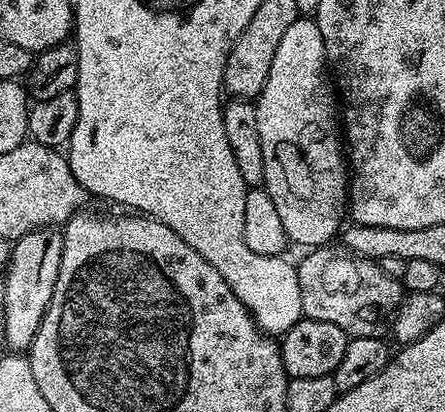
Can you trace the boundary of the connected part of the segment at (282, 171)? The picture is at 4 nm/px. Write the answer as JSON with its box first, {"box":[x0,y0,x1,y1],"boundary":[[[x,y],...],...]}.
{"box":[255,17,351,249],"boundary":[[[299,17],[288,27],[287,33],[279,41],[279,49],[275,49],[271,73],[267,73],[267,81],[255,102],[259,117],[259,141],[263,145],[265,166],[263,187],[275,203],[288,242],[293,245],[298,243],[301,249],[332,244],[333,234],[342,230],[346,222],[344,219],[347,219],[351,171],[347,166],[347,151],[343,146],[339,99],[327,74],[323,33],[319,33],[319,25],[312,18]]]}

